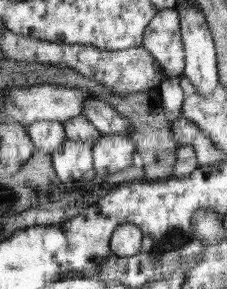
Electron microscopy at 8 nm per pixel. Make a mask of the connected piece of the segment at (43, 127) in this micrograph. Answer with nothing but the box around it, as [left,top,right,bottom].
[28,120,67,155]

